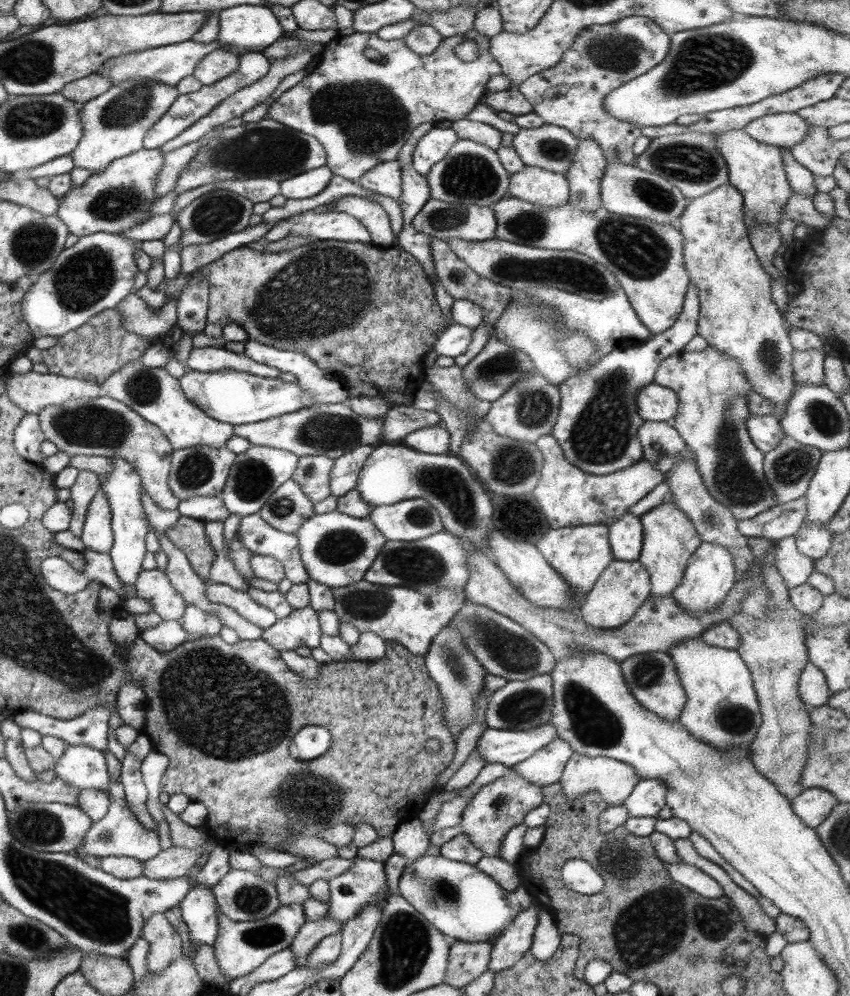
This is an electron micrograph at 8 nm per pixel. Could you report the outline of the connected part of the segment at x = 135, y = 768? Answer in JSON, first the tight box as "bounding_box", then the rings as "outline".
{"bounding_box":[120,753,156,830],"outline":[[[125,753],[120,764],[120,783],[123,785],[124,799],[128,809],[145,829],[156,830],[156,824],[145,808],[147,791],[140,771],[141,759],[133,753]]]}

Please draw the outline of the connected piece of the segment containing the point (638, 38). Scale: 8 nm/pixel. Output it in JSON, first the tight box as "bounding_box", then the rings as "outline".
{"bounding_box":[516,16,670,164],"outline":[[[628,16],[605,25],[591,25],[579,30],[571,47],[564,52],[555,66],[529,76],[523,83],[517,85],[516,89],[531,104],[532,112],[543,119],[543,123],[564,128],[578,139],[593,139],[599,145],[607,164],[634,163],[635,158],[631,150],[635,139],[640,135],[640,129],[627,121],[619,121],[611,117],[603,109],[603,98],[615,87],[645,74],[652,66],[659,64],[665,59],[669,46],[670,34],[665,33],[655,22],[643,16]]]}

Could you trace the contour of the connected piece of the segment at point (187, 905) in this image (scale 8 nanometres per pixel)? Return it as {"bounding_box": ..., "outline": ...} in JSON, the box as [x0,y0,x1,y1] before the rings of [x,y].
{"bounding_box":[178,887,218,946],"outline":[[[210,887],[191,888],[178,908],[188,929],[190,946],[212,946],[218,936],[218,909]]]}

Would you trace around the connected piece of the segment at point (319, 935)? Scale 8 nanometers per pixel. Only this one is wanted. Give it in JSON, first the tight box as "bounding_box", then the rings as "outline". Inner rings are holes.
{"bounding_box":[288,915,342,967],"outline":[[[327,915],[315,921],[306,921],[297,932],[293,942],[288,947],[291,953],[295,955],[295,967],[305,966],[307,955],[317,944],[327,936],[342,931],[342,922],[335,921]]]}

